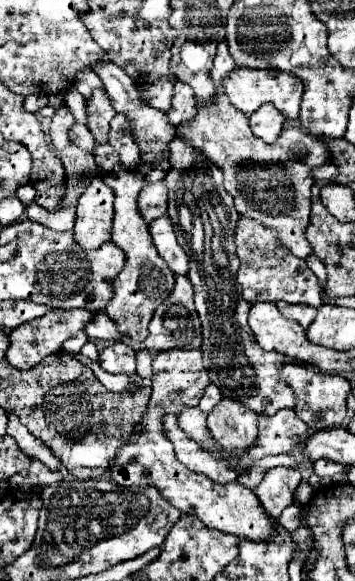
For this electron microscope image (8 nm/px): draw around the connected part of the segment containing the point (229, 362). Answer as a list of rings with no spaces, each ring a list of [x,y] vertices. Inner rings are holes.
[[[180,138],[172,140],[170,150],[172,168],[164,178],[168,188],[168,216],[180,246],[190,256],[188,278],[194,286],[194,302],[202,322],[202,354],[210,382],[222,390],[222,396],[250,406],[256,414],[274,414],[274,410],[294,408],[294,392],[278,376],[280,364],[290,362],[290,358],[274,350],[262,350],[248,326],[250,304],[242,298],[236,282],[240,262],[236,256],[234,234],[240,214],[234,210],[230,194],[224,190],[222,170],[218,170],[218,166],[214,166],[200,150],[186,146]]]

